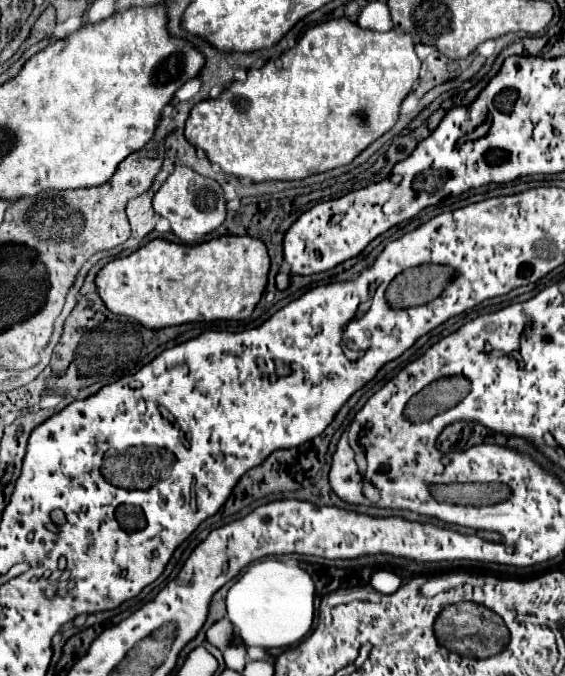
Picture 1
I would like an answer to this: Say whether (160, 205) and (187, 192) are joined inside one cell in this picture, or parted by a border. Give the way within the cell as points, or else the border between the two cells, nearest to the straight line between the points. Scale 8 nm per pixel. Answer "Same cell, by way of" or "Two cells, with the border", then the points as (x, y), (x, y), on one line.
Same cell, by way of (182, 192)

